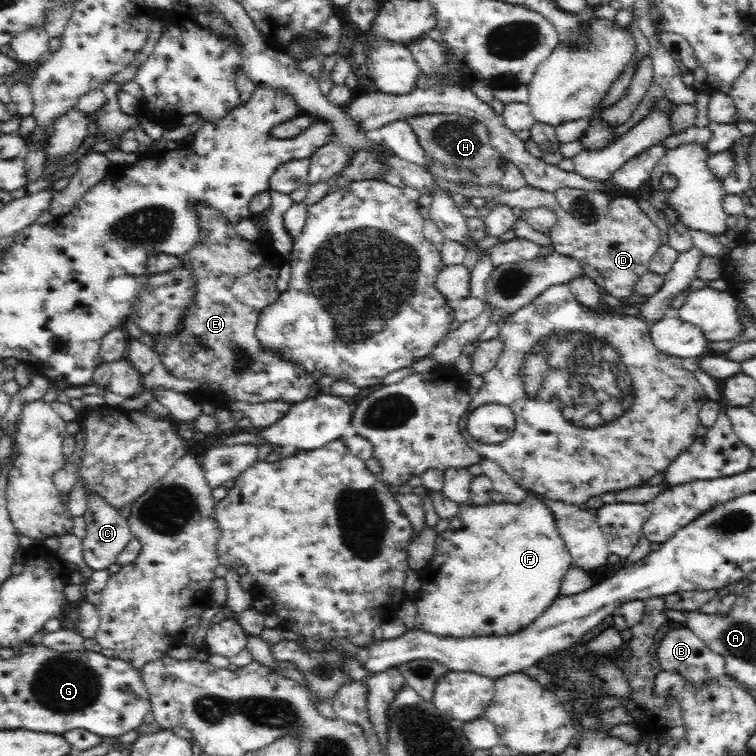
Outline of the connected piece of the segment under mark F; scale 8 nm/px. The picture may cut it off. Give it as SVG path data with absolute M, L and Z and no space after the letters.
M532 494L526 495L526 498L520 504L510 504L508 502L491 502L484 506L470 504L465 509L460 509L450 518L449 528L439 534L434 560L425 568L424 572L419 573L421 586L412 599L417 610L414 629L440 637L452 637L453 639L516 634L524 628L528 628L528 625L532 624L536 617L540 616L559 597L562 577L573 566L571 554L566 550L558 531L556 531L552 513Z

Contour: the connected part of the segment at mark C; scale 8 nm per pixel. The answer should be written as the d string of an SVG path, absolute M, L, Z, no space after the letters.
M86 494L86 498L88 508L83 517L87 536L82 541L84 562L92 571L104 570L116 562L120 552L133 538L133 533L118 510L95 494Z

